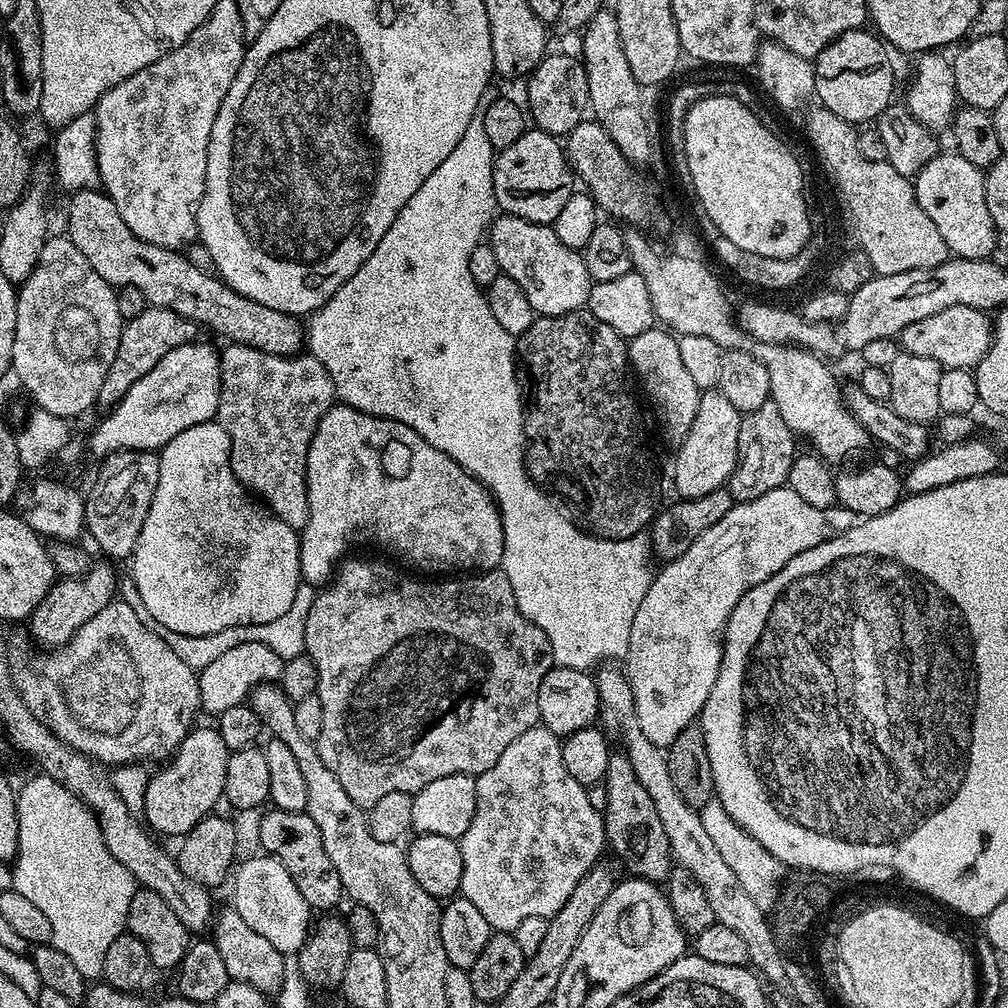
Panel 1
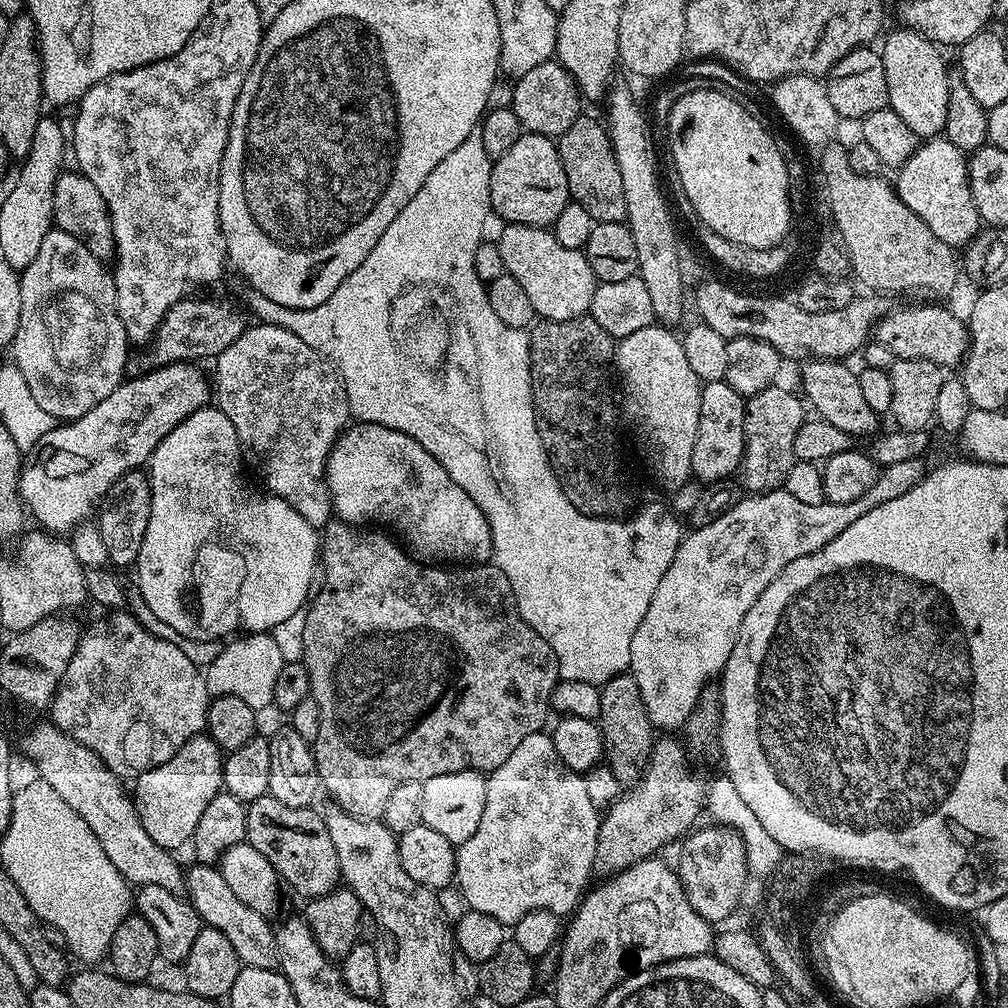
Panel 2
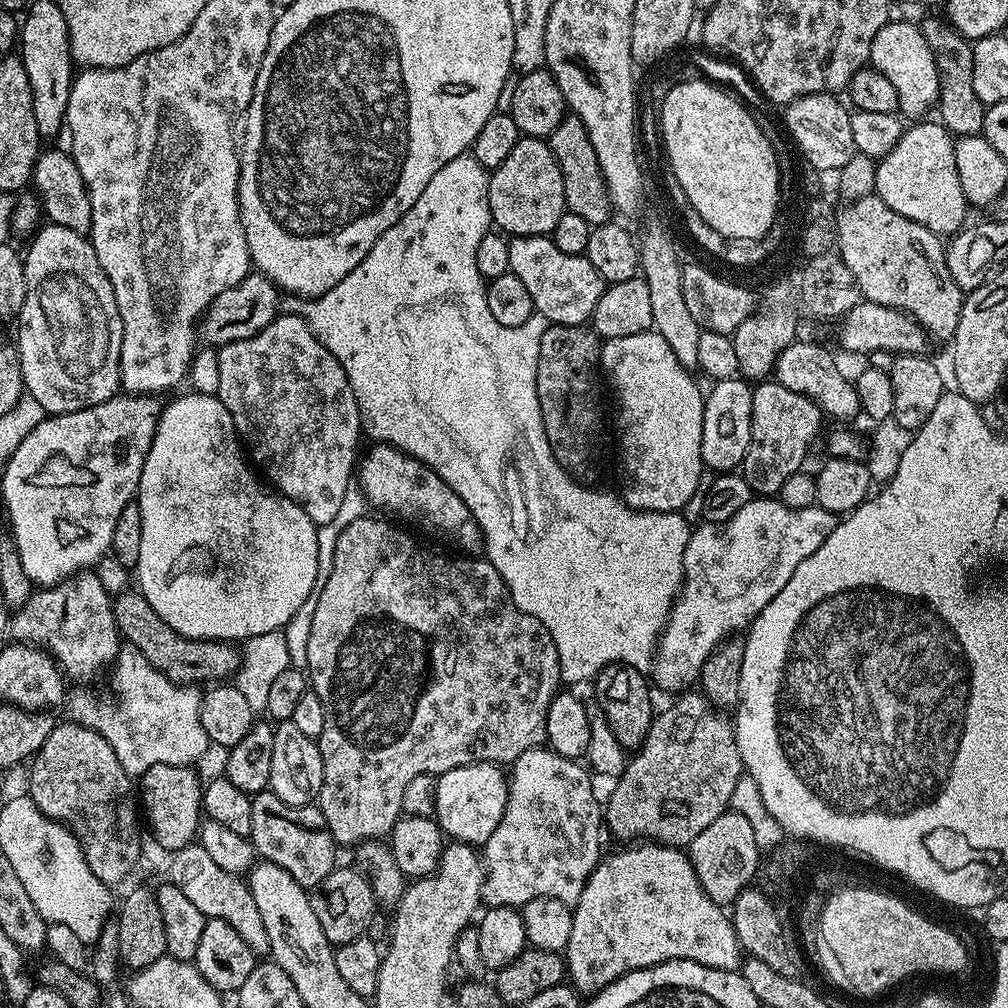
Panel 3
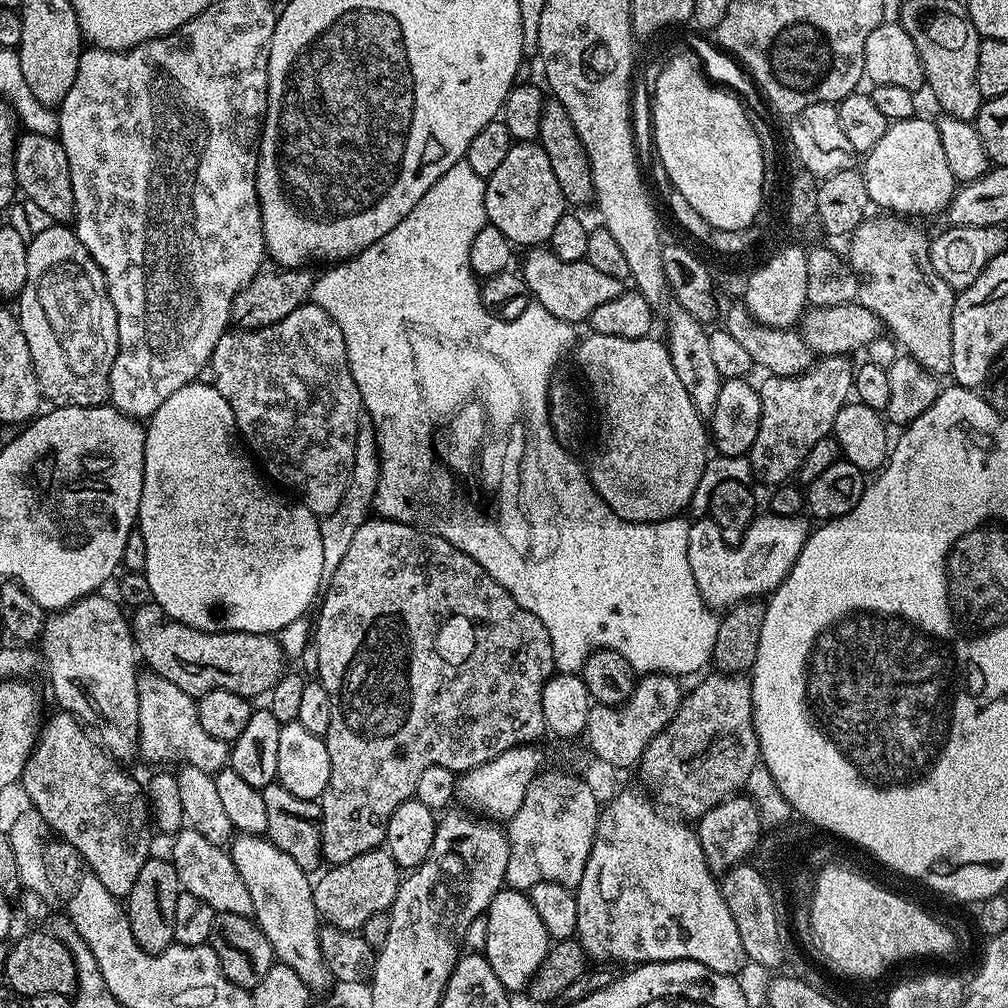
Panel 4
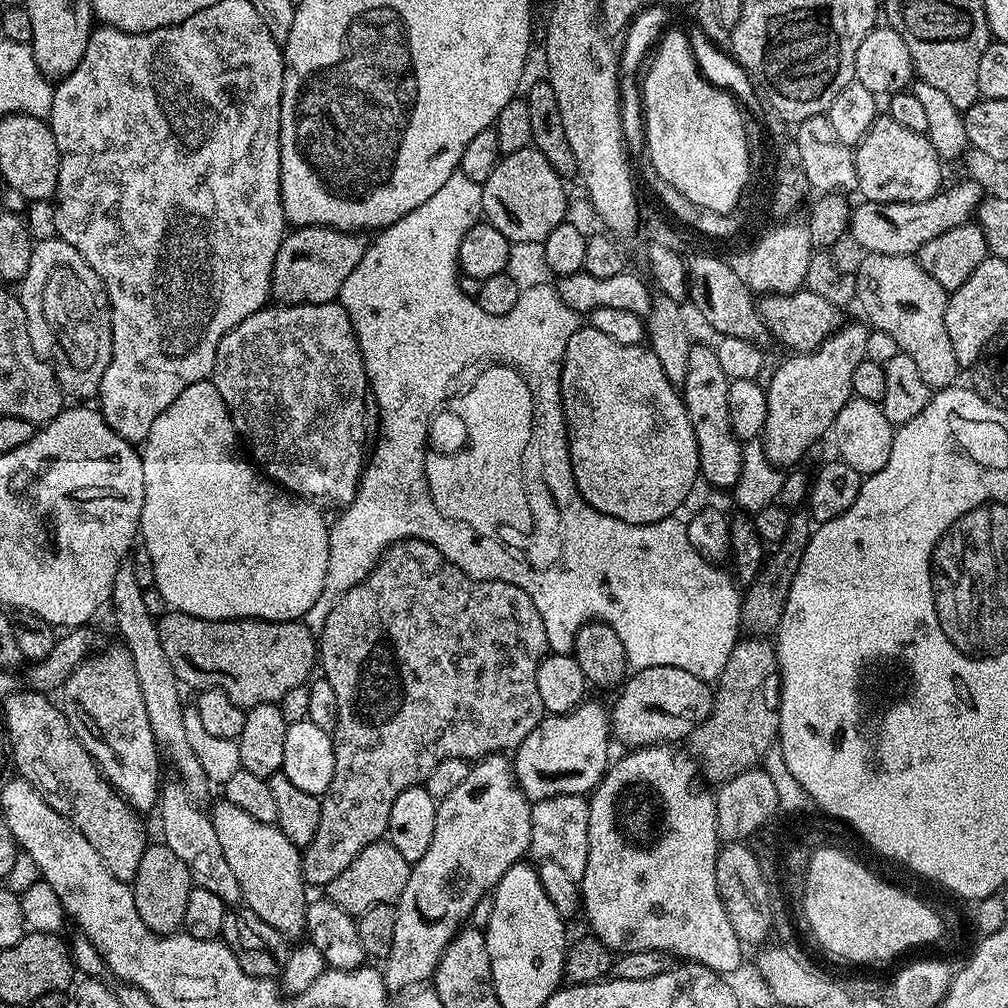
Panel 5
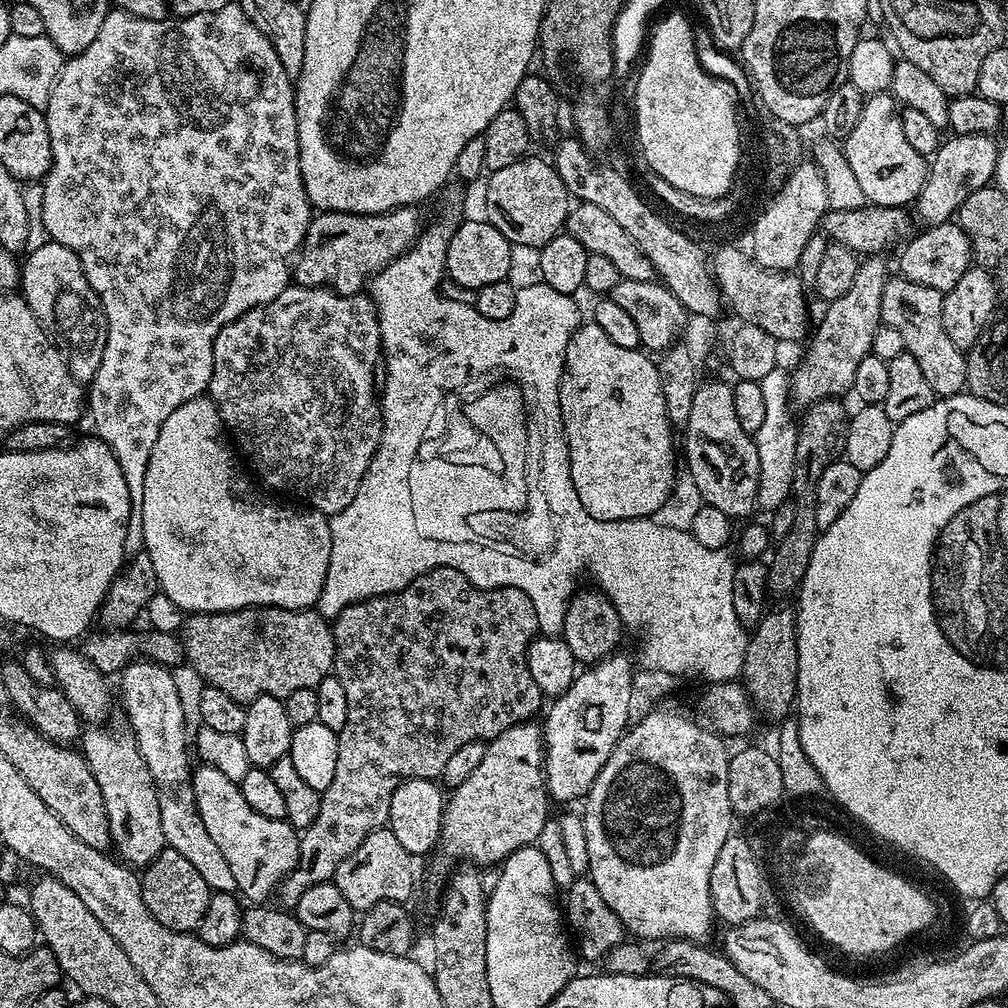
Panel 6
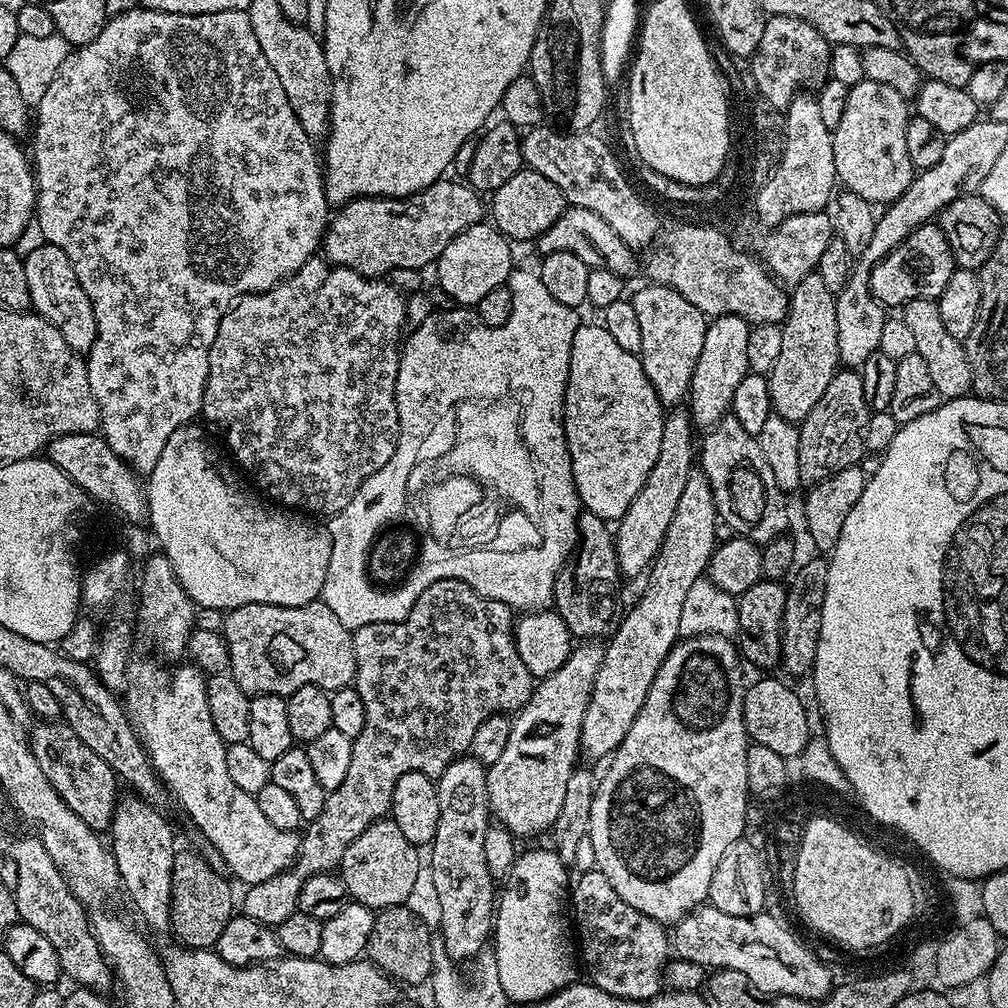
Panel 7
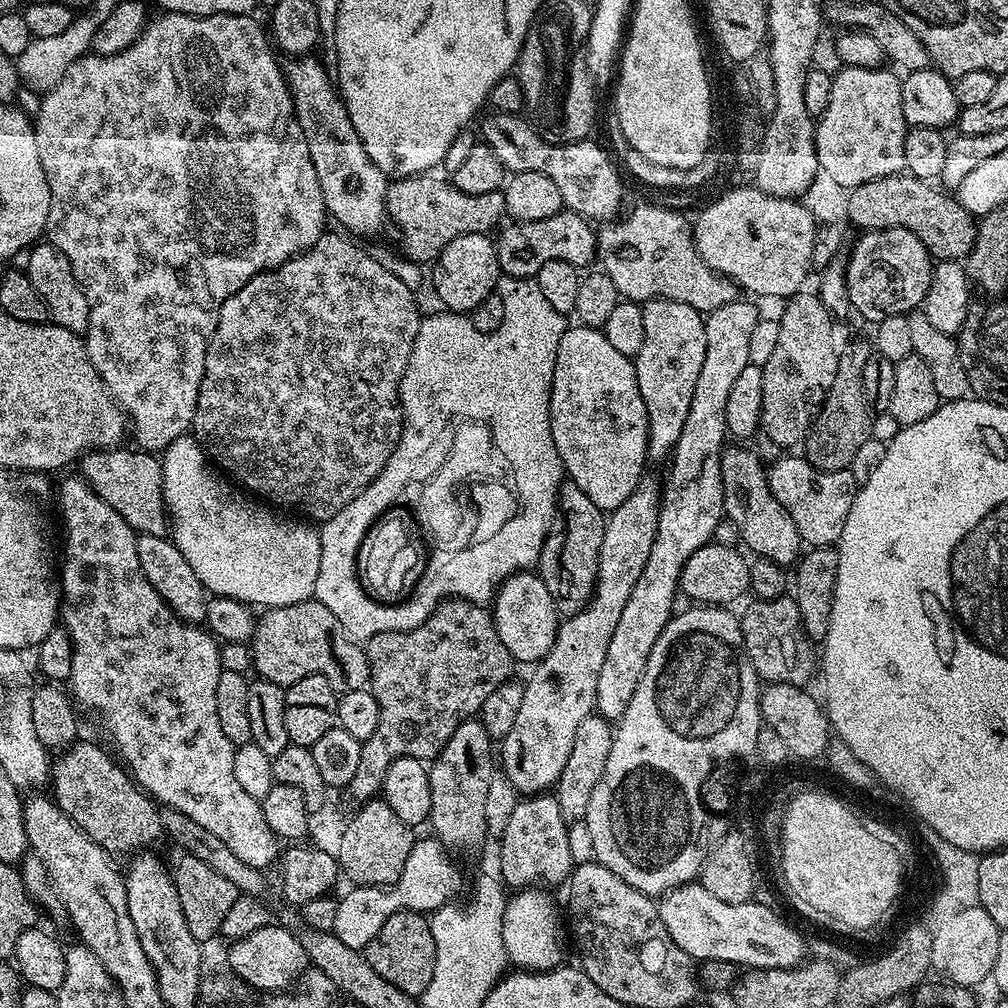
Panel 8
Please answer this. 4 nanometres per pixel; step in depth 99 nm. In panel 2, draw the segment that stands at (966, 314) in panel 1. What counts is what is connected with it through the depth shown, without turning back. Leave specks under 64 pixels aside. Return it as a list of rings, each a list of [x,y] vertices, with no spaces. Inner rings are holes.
[[[939,303],[916,304],[913,308],[896,308],[884,313],[876,323],[874,339],[890,349],[896,359],[918,358],[929,360],[941,366],[959,365],[968,354],[968,326],[963,319],[959,320],[948,308],[939,308]]]

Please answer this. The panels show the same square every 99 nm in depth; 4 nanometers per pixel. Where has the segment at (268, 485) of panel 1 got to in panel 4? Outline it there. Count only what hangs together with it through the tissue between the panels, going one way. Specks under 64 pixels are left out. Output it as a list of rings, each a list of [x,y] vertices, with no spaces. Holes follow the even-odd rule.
[[[305,302],[302,306],[298,306],[298,310],[294,310],[294,314],[286,314],[286,318],[282,318],[282,322],[274,322],[265,328],[229,330],[224,333],[218,346],[214,346],[214,354],[210,361],[211,372],[214,387],[220,391],[222,398],[226,398],[226,402],[230,402],[230,410],[234,410],[237,433],[242,437],[247,451],[258,461],[259,467],[265,473],[268,471],[267,475],[277,485],[285,484],[285,486],[280,486],[287,489],[289,493],[297,492],[300,495],[297,496],[299,503],[306,505],[317,518],[330,515],[341,502],[342,496],[346,493],[347,483],[350,482],[351,466],[354,463],[355,435],[358,434],[358,418],[362,413],[360,391],[354,382],[354,374],[350,374],[346,342],[338,322],[334,322],[334,318],[330,318],[330,314],[326,314],[326,310],[322,310],[314,303]]]

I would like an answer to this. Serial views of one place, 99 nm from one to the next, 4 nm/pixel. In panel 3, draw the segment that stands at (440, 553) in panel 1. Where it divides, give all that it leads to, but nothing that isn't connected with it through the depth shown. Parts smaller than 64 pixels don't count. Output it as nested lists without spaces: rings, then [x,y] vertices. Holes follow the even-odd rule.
[[[391,444],[372,446],[365,456],[363,453],[362,463],[358,468],[358,483],[363,488],[367,503],[373,509],[374,507],[381,508],[382,511],[389,512],[389,514],[384,513],[389,517],[397,516],[397,518],[392,518],[397,521],[405,520],[405,522],[400,521],[405,525],[413,524],[413,526],[408,525],[413,529],[421,528],[424,532],[433,532],[434,535],[441,536],[442,539],[449,540],[450,543],[457,544],[460,548],[465,548],[468,551],[465,553],[480,554],[484,552],[484,535],[480,533],[478,522],[470,514],[466,502],[462,502],[462,498],[458,498],[458,494],[454,494],[454,490],[450,490],[447,482],[433,468],[427,468],[422,461],[409,456],[407,452],[401,452],[399,448],[394,448]]]

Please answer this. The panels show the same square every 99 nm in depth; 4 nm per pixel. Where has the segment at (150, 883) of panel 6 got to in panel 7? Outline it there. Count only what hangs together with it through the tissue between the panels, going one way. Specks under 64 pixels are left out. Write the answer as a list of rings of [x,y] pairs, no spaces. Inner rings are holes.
[[[177,851],[172,863],[172,909],[170,910],[170,932],[176,935],[181,945],[190,948],[211,949],[216,943],[229,917],[234,914],[232,908],[232,888],[220,877],[221,873],[207,864],[203,855],[197,852]]]

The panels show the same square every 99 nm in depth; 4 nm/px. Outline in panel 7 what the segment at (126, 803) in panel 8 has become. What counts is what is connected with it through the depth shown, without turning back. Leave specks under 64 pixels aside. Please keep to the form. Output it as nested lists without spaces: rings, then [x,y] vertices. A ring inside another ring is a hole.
[[[41,719],[36,723],[30,728],[32,753],[38,766],[42,766],[42,774],[46,774],[50,786],[54,786],[62,802],[66,802],[66,806],[70,806],[70,810],[74,810],[74,814],[86,822],[86,826],[97,830],[107,829],[116,813],[118,799],[118,777],[114,769],[102,762],[102,758],[98,758],[98,754],[94,754],[94,750],[90,750],[90,746],[86,746],[86,742],[82,742],[82,738],[78,738],[78,734],[74,734],[66,722]]]

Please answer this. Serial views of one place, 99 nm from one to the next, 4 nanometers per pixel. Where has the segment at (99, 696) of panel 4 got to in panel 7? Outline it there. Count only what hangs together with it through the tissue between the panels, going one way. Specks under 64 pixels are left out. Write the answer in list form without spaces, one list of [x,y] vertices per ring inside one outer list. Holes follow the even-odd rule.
[[[131,794],[125,798],[117,799],[116,813],[112,816],[110,833],[112,832],[112,844],[110,840],[110,851],[116,869],[120,875],[120,884],[128,891],[128,896],[132,899],[140,916],[156,932],[167,933],[170,928],[170,910],[172,909],[172,863],[178,851],[176,836],[172,833],[172,828],[168,825],[168,820],[163,815],[163,811],[150,807],[139,795]]]

